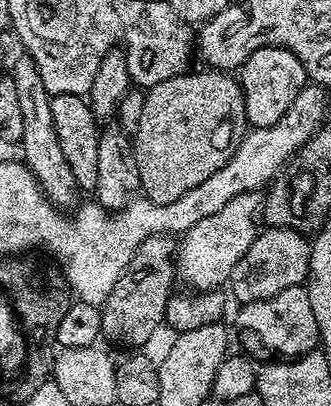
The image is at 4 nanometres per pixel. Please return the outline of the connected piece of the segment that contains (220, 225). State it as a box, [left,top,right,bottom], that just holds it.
[175,191,263,292]

